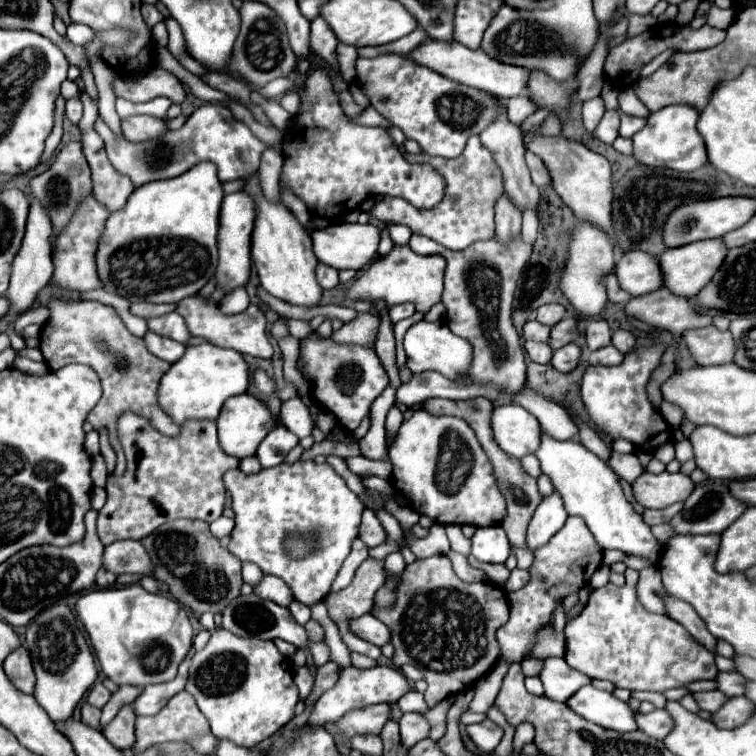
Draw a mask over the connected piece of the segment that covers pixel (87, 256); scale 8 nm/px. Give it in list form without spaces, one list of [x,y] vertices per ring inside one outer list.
[[[90,195],[86,199],[86,203],[82,203],[82,207],[78,207],[78,213],[74,215],[74,221],[58,235],[56,241],[56,251],[54,251],[54,277],[52,283],[56,283],[62,289],[68,291],[92,291],[92,289],[102,289],[104,283],[98,277],[96,271],[96,249],[98,249],[98,239],[104,233],[104,225],[110,213],[106,213],[106,209],[102,209],[102,205],[98,205],[98,201],[94,201],[94,197]]]

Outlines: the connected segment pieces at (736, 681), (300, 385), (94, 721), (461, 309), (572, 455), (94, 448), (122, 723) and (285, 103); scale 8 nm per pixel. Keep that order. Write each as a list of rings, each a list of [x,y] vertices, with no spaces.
[[[738,671],[718,673],[714,681],[716,681],[718,689],[720,689],[724,695],[728,695],[728,697],[738,697],[738,695],[744,695],[744,683],[746,683],[746,679],[744,679]]]
[[[292,335],[288,337],[282,337],[278,341],[280,349],[282,349],[282,355],[284,355],[284,377],[296,387],[296,391],[300,395],[306,395],[310,393],[310,385],[306,383],[306,379],[296,371],[296,359],[298,359],[298,339],[294,339]]]
[[[88,703],[82,705],[82,721],[84,721],[86,725],[90,725],[92,729],[98,729],[98,731],[100,731],[100,711],[94,709],[94,707],[88,705]]]
[[[412,235],[410,247],[420,255],[438,253],[448,263],[442,293],[442,303],[446,305],[446,325],[454,335],[470,341],[474,349],[474,359],[468,369],[470,377],[482,383],[498,383],[506,395],[518,391],[526,381],[526,363],[518,331],[512,323],[512,301],[516,283],[530,259],[532,247],[526,245],[522,237],[516,237],[506,245],[490,239],[478,241],[464,251],[450,251],[422,235]]]
[[[542,431],[540,447],[534,453],[540,461],[542,473],[550,477],[554,489],[562,495],[568,515],[584,519],[602,549],[620,549],[630,555],[642,555],[652,563],[658,559],[658,541],[652,537],[650,527],[628,503],[620,477],[598,455],[588,451],[576,441],[556,441]]]
[[[91,431],[85,435],[84,448],[91,457],[100,453],[99,433],[97,431]]]
[[[130,705],[122,707],[120,713],[110,721],[110,725],[102,729],[102,735],[120,751],[132,749],[136,743],[134,721],[136,721],[136,715],[134,715],[132,707]]]
[[[289,91],[280,99],[279,104],[282,108],[284,108],[287,112],[292,114],[293,116],[297,115],[300,111],[300,97],[298,92]]]

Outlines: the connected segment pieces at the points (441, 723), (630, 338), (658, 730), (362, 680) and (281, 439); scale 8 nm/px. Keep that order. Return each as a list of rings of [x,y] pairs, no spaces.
[[[442,701],[434,709],[428,709],[423,716],[430,721],[431,730],[428,735],[432,741],[438,741],[446,731],[446,713],[448,713],[448,701]]]
[[[618,329],[614,331],[612,335],[612,345],[622,351],[622,353],[630,353],[634,347],[636,347],[636,337],[630,333],[630,331],[624,331],[624,329]]]
[[[656,709],[648,715],[644,713],[636,713],[636,725],[642,733],[646,733],[648,737],[654,737],[654,739],[664,739],[666,733],[670,733],[674,721],[672,717],[668,715],[666,709]]]
[[[376,665],[372,669],[346,667],[346,669],[342,669],[336,687],[326,691],[326,693],[322,693],[322,697],[316,701],[316,709],[314,709],[312,717],[310,717],[310,721],[318,723],[318,725],[324,725],[324,723],[336,721],[338,717],[342,717],[350,709],[368,707],[368,705],[374,705],[374,703],[398,701],[408,691],[410,691],[410,685],[408,685],[406,677],[394,667],[380,667],[380,665]]]
[[[278,423],[276,429],[272,433],[268,433],[266,439],[260,443],[256,457],[260,459],[264,469],[276,467],[284,461],[288,451],[296,445],[298,445],[298,437],[294,433],[290,433],[282,423]]]

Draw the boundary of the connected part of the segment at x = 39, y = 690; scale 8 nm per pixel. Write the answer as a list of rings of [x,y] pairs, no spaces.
[[[52,605],[44,609],[26,631],[26,645],[32,657],[36,673],[36,691],[34,697],[40,707],[50,715],[52,721],[66,721],[74,715],[76,705],[86,695],[86,691],[96,681],[94,657],[88,649],[88,643],[78,627],[78,619],[66,605]]]

